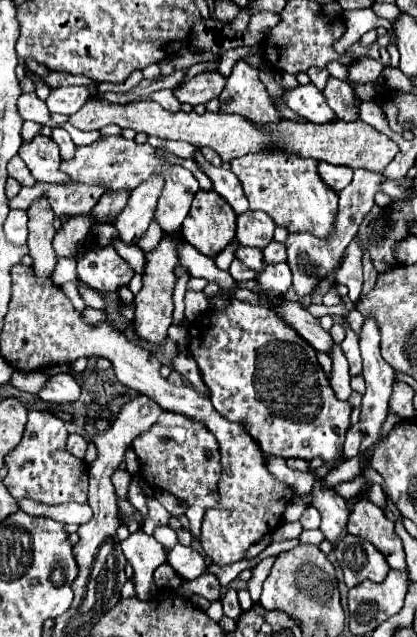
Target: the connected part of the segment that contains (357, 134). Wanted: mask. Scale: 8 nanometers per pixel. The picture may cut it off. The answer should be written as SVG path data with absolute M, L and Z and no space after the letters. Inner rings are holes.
M89 98L85 106L69 116L69 122L79 130L101 130L107 124L117 124L121 128L133 128L135 132L145 132L149 136L159 136L165 140L183 140L197 148L209 146L213 148L223 162L229 162L233 158L245 156L249 152L259 152L265 148L287 148L291 152L301 154L303 158L315 158L329 164L343 164L349 168L363 168L371 172L381 172L397 154L397 144L391 142L385 134L377 132L373 126L359 122L331 122L327 126L323 124L311 124L311 122L291 122L281 120L279 124L269 126L255 126L253 122L245 118L235 118L231 114L219 114L219 112L167 112L153 100L139 100L129 104L113 104L107 100L93 100Z

